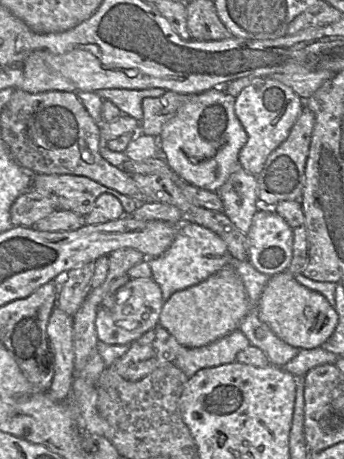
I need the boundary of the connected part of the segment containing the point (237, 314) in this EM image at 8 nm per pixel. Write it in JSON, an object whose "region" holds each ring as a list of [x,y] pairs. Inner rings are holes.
{"region":[[[227,264],[205,281],[173,293],[162,306],[158,325],[187,348],[202,347],[239,329],[250,311],[249,299],[241,277]]]}

